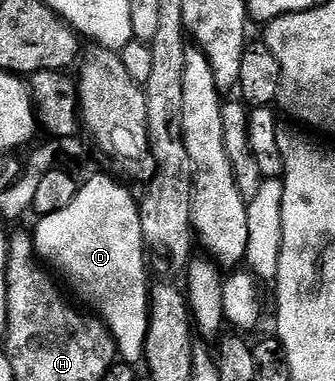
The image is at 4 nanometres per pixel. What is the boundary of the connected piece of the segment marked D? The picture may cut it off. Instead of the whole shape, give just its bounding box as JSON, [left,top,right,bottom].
[33,175,151,365]

